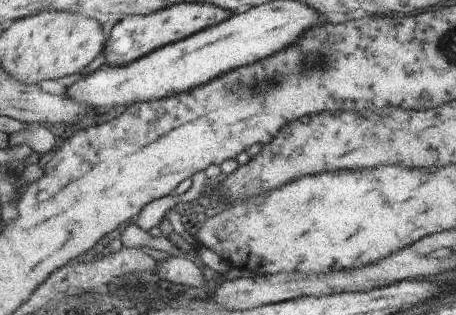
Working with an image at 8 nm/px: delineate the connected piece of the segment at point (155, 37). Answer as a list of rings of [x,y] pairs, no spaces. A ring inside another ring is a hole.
[[[177,4],[167,10],[155,12],[151,16],[127,16],[119,24],[115,24],[111,30],[111,37],[105,47],[105,63],[111,66],[126,66],[149,55],[153,50],[157,51],[207,26],[223,22],[229,16],[231,16],[229,10],[223,10],[213,4]]]

